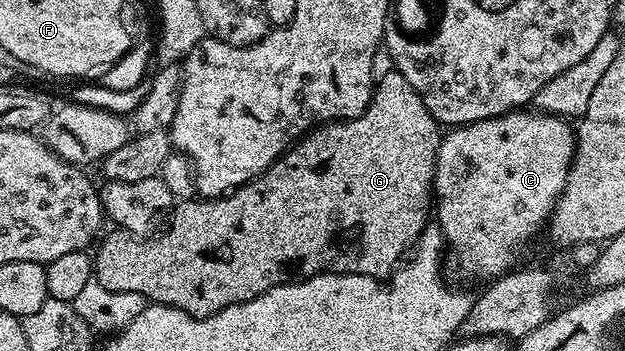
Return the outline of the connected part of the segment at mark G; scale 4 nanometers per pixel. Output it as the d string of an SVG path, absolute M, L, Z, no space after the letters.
M391 71L388 75L377 78L370 105L360 116L333 123L322 123L311 128L305 136L295 141L261 177L246 182L237 191L213 199L178 201L165 228L149 239L136 238L120 228L115 228L114 233L108 234L106 238L103 236L92 253L93 278L108 291L136 292L137 295L146 297L147 302L179 309L187 313L189 317L210 317L229 305L256 299L256 295L277 285L287 284L291 279L316 277L320 273L359 273L365 277L389 278L431 220L434 168L438 158L438 144L441 143L442 138L443 134L440 132L438 120L431 115L428 107L424 107L416 87L412 87L412 83L404 79L404 75Z

